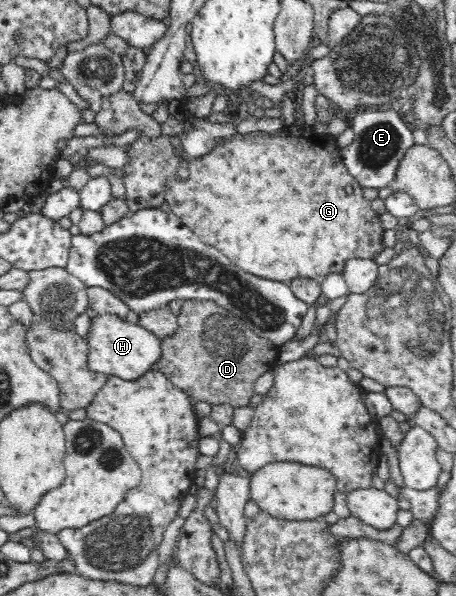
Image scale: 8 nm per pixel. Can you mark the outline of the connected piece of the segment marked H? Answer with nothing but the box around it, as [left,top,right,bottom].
[87,315,162,381]

